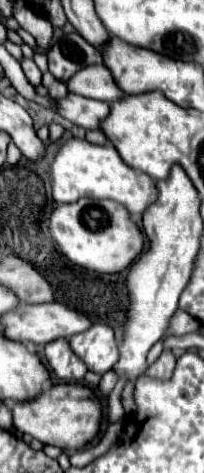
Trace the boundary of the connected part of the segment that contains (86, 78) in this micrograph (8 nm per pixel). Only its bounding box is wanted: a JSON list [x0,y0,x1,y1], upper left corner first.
[67,65,125,103]

